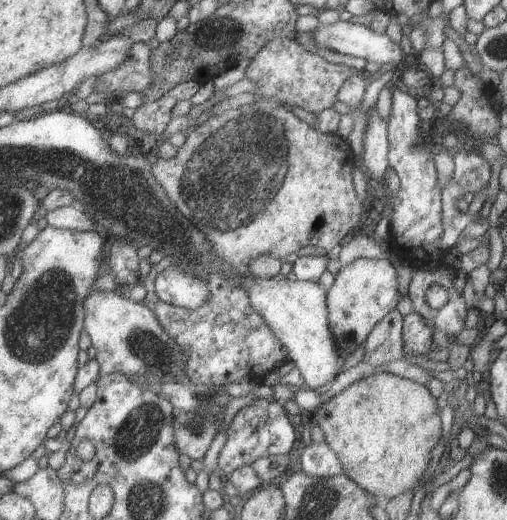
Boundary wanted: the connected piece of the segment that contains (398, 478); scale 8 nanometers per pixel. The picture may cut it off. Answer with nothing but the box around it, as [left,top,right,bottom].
[311,372,441,501]

